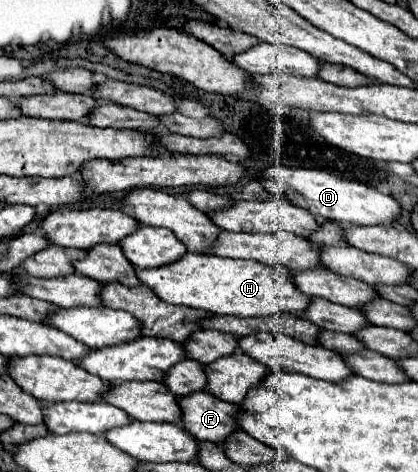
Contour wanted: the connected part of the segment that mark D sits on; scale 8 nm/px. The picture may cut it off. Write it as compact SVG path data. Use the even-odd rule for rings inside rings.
M274 163L255 179L272 196L277 197L284 193L289 201L303 209L310 209L310 213L314 213L317 218L336 221L342 225L392 225L402 211L400 203L392 195L380 193L374 187L358 181L340 179L326 173L324 169L286 167L282 163Z

